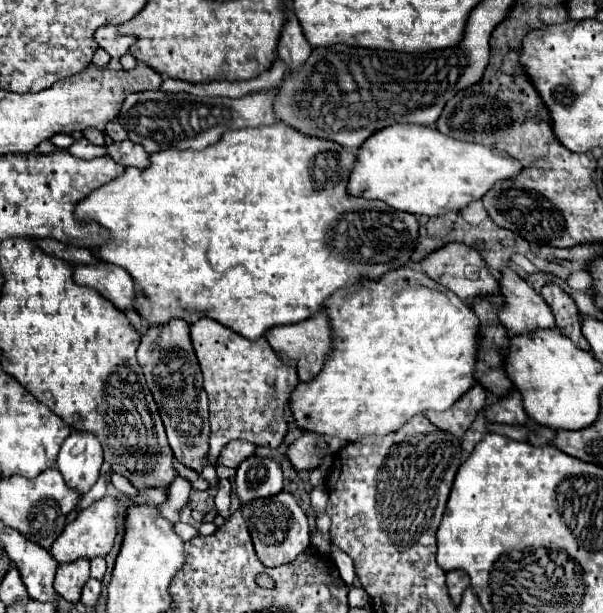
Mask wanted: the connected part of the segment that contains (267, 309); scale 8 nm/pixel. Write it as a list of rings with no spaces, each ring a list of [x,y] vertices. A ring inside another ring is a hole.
[[[277,121],[273,125],[257,127],[257,129],[227,131],[215,145],[209,145],[201,151],[195,151],[195,149],[157,151],[151,155],[151,165],[147,169],[127,167],[119,179],[113,179],[101,189],[95,189],[93,193],[89,193],[85,201],[77,205],[77,215],[85,217],[87,221],[99,221],[103,227],[111,231],[111,241],[99,249],[93,249],[93,253],[97,253],[101,261],[123,267],[133,277],[135,289],[137,289],[137,297],[135,297],[135,303],[139,307],[137,311],[141,317],[145,317],[147,323],[167,323],[173,317],[185,319],[187,323],[195,323],[201,317],[209,317],[247,339],[259,339],[273,327],[301,323],[313,317],[315,313],[323,311],[325,299],[329,299],[329,295],[333,295],[337,289],[351,287],[355,283],[361,283],[363,279],[377,281],[387,271],[401,269],[411,261],[411,255],[419,239],[417,217],[405,211],[397,211],[383,201],[367,201],[363,197],[351,197],[347,193],[347,183],[355,163],[357,163],[357,155],[347,147],[341,147],[339,143],[333,143],[329,139],[317,139],[317,137],[305,135],[289,127],[287,123]]]

